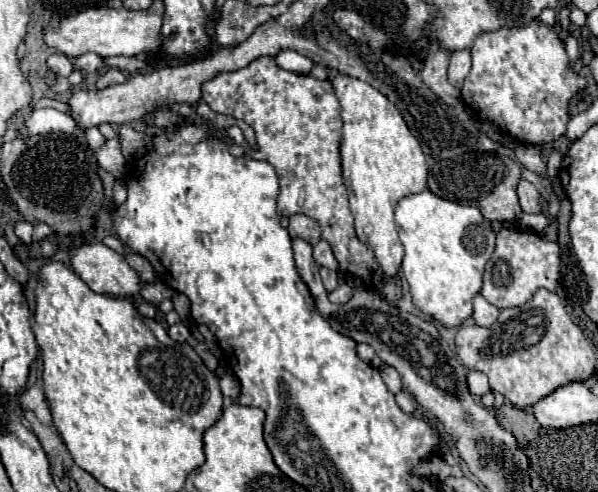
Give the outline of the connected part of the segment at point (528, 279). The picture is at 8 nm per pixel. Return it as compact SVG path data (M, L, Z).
M503 228L497 234L497 246L491 258L487 260L485 272L483 272L483 286L481 296L487 298L493 306L499 310L511 308L511 306L523 306L531 300L535 290L555 290L559 282L559 244L547 242L541 236L529 232L529 230L511 230Z

